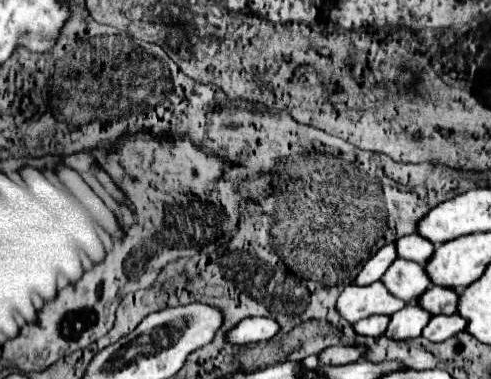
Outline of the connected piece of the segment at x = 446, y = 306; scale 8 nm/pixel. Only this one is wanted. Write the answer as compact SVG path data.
M432 285L418 301L420 305L430 311L432 315L438 315L438 313L444 313L444 315L454 315L456 313L456 307L458 307L458 291L454 289L448 289L448 287L438 287L438 285Z

